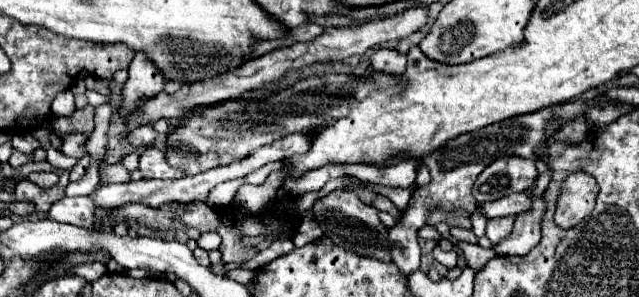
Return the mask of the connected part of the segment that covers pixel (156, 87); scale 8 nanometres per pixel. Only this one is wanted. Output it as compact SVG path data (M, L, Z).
M135 55L131 67L129 67L129 79L123 85L123 111L133 111L135 109L135 101L143 95L151 97L163 91L165 79L163 75L159 75L159 71L155 71L153 63L147 63L147 59L143 59L143 55Z

